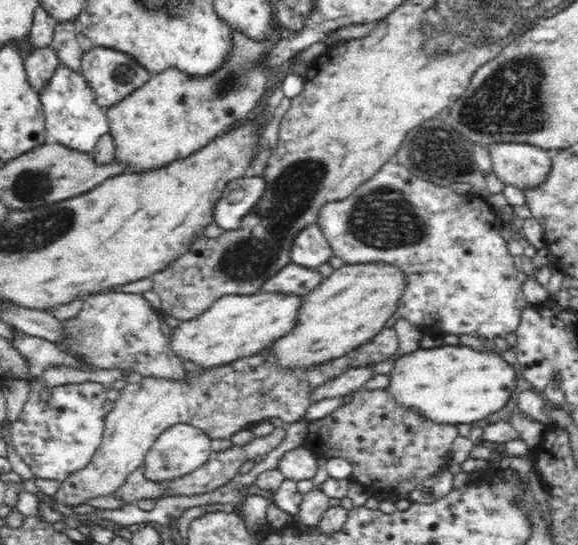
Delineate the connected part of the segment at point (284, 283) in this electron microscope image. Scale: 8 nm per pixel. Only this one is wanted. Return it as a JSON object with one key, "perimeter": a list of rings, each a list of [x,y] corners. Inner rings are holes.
{"perimeter":[[[297,264],[285,266],[273,279],[264,283],[263,291],[303,297],[323,282],[321,274],[314,268],[305,268]]]}

